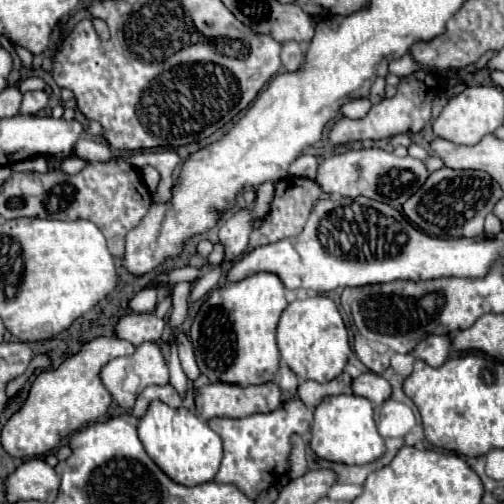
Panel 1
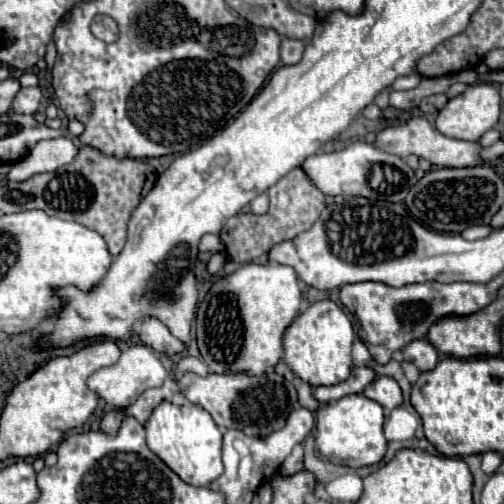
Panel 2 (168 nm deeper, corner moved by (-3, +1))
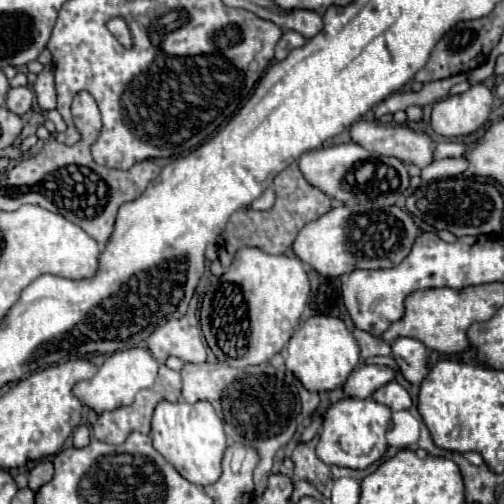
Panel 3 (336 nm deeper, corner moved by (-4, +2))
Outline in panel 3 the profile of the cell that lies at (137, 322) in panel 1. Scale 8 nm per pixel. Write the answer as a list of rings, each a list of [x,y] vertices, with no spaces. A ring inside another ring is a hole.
[[[197,297],[191,301],[191,309],[183,319],[167,321],[147,337],[147,347],[157,361],[165,363],[169,355],[175,355],[187,363],[203,363],[207,359],[207,347],[201,339],[195,305]]]

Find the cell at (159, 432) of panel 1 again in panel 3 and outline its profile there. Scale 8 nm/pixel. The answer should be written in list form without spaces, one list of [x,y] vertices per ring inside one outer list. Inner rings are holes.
[[[161,401],[155,407],[151,423],[153,447],[191,483],[211,485],[221,475],[221,457],[227,447],[223,423],[217,417],[215,409],[207,401],[185,403],[185,401]]]

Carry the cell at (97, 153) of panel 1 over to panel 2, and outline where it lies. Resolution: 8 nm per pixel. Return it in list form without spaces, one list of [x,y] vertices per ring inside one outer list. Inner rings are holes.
[[[54,138],[38,142],[32,152],[28,152],[20,162],[12,164],[12,170],[8,172],[10,180],[28,180],[34,174],[42,172],[54,172],[60,166],[74,160],[78,152],[78,144],[70,138]]]

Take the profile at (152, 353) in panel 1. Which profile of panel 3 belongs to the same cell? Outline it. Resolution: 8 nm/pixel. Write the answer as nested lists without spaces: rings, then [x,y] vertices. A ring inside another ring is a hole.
[[[133,347],[133,349],[117,351],[111,357],[107,357],[107,361],[99,367],[99,371],[93,379],[77,383],[73,387],[73,393],[97,413],[113,411],[113,409],[119,409],[123,405],[131,405],[135,395],[141,389],[149,389],[157,379],[157,371],[159,371],[159,361],[149,353],[149,349]]]

